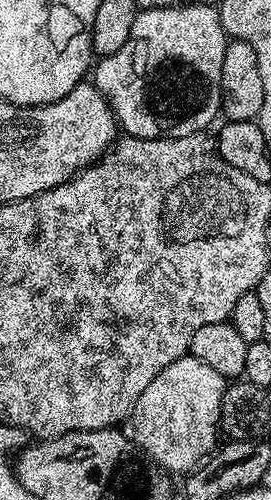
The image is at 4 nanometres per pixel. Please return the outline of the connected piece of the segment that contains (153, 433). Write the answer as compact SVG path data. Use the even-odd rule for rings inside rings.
M185 356L166 364L138 396L130 415L130 437L145 458L169 475L187 476L217 449L226 379L202 360Z

